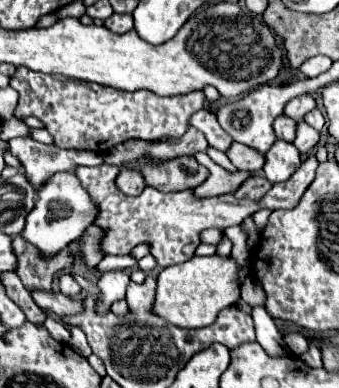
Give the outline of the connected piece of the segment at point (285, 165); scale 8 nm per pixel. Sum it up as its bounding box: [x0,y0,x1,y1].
[263,141,301,183]

